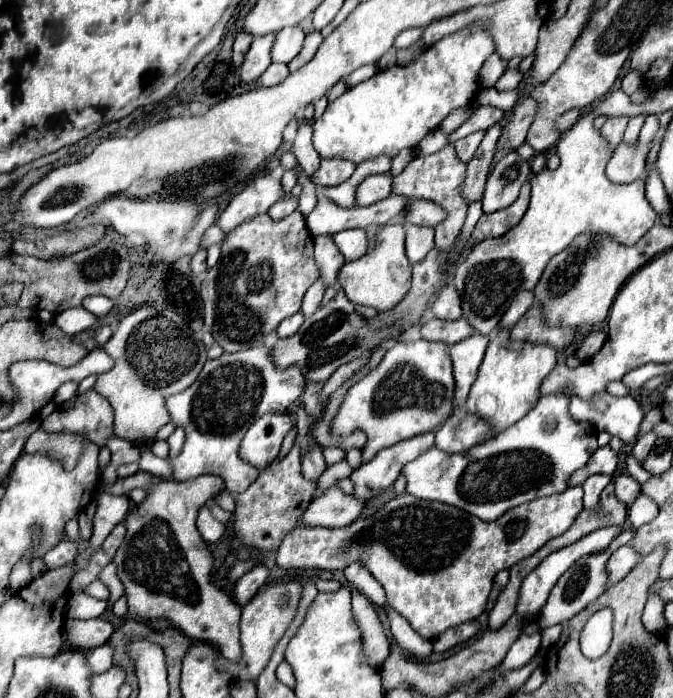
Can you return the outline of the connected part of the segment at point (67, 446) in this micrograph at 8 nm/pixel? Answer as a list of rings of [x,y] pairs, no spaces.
[[[44,429],[34,431],[24,443],[26,453],[44,451],[64,463],[64,469],[74,469],[78,455],[82,453],[82,437],[76,433],[46,433]]]

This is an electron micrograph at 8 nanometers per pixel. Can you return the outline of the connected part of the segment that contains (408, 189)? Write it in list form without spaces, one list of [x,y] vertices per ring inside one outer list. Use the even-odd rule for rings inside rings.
[[[452,145],[442,147],[434,155],[418,155],[418,157],[414,157],[400,175],[392,177],[392,193],[406,195],[406,197],[412,197],[412,199],[430,199],[430,201],[434,201],[438,207],[442,207],[446,211],[446,219],[434,227],[434,231],[436,231],[436,237],[434,237],[436,247],[440,251],[448,251],[454,245],[454,239],[458,237],[460,227],[462,227],[462,223],[466,219],[468,203],[462,197],[464,177],[466,177],[466,165],[456,157],[456,151],[454,151]]]

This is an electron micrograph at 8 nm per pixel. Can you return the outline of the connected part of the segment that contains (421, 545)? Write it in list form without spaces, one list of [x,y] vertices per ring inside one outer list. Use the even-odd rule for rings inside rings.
[[[568,487],[564,493],[558,493],[558,495],[552,495],[552,497],[542,497],[540,501],[530,501],[528,505],[518,505],[516,509],[510,509],[508,513],[504,513],[502,517],[498,517],[496,521],[480,521],[478,517],[472,517],[470,513],[464,513],[462,509],[454,509],[452,505],[444,505],[444,503],[438,503],[438,501],[422,501],[422,499],[416,499],[408,493],[402,493],[398,497],[394,497],[392,501],[388,501],[382,509],[378,509],[374,515],[370,517],[358,517],[351,525],[341,528],[332,527],[308,527],[308,525],[296,525],[280,543],[280,549],[278,549],[278,565],[284,567],[284,569],[312,569],[312,567],[318,567],[318,569],[346,569],[348,563],[352,561],[364,561],[364,565],[370,569],[370,573],[376,577],[376,581],[384,587],[386,591],[386,597],[388,597],[388,603],[410,623],[410,627],[424,639],[432,641],[436,639],[442,631],[446,631],[448,627],[454,627],[454,625],[460,625],[460,623],[466,623],[466,621],[472,621],[476,617],[482,615],[484,607],[486,607],[486,599],[490,595],[490,589],[492,589],[492,579],[496,575],[496,571],[500,569],[510,569],[512,565],[516,565],[518,561],[530,557],[532,553],[536,553],[548,539],[552,537],[558,537],[562,535],[572,523],[574,519],[578,517],[578,513],[582,511],[582,487]]]

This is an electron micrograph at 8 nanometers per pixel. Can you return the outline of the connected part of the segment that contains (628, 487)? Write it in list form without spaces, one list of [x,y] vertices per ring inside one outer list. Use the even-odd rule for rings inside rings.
[[[616,475],[614,477],[614,493],[620,501],[630,505],[634,497],[640,493],[640,485],[630,475]]]

